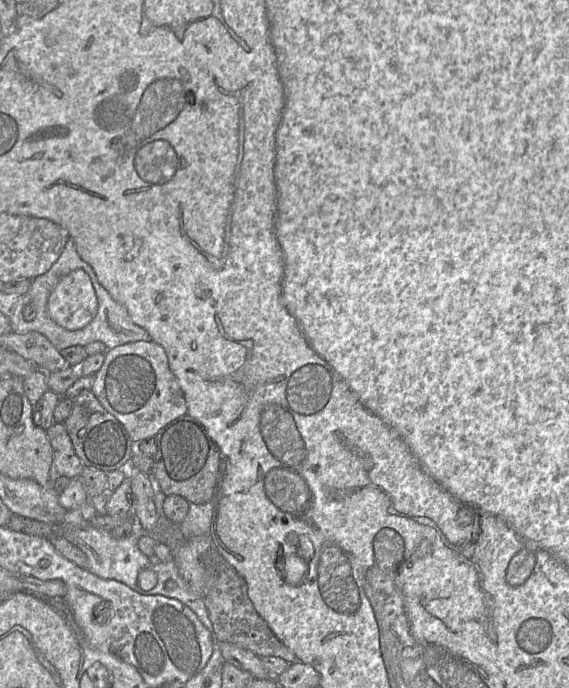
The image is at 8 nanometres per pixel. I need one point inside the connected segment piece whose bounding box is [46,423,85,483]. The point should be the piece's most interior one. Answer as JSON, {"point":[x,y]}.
{"point":[65,462]}

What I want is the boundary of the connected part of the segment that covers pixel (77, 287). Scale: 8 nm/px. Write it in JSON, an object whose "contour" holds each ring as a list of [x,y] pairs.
{"contour":[[[76,269],[61,278],[48,298],[50,318],[67,330],[86,327],[98,310],[97,296],[89,275]]]}

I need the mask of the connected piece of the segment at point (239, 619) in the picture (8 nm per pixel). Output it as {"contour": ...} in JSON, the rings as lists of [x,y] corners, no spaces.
{"contour":[[[211,549],[200,558],[206,571],[207,590],[204,603],[208,610],[216,642],[229,642],[249,650],[259,657],[280,657],[292,664],[297,661],[290,651],[271,631],[267,623],[257,613],[248,596],[247,583],[244,578],[227,562],[217,549]]]}

